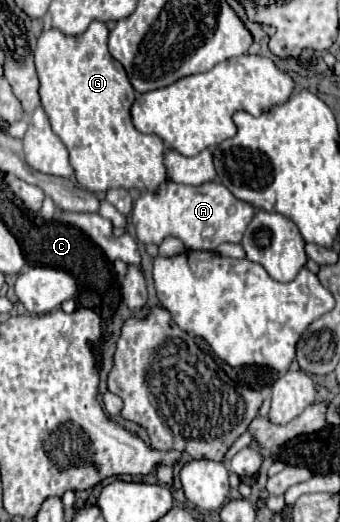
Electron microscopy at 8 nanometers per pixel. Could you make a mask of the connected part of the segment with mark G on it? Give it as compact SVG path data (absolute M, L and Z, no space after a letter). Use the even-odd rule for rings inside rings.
M93 21L83 35L67 37L57 29L43 31L37 39L35 65L39 73L39 95L45 113L49 115L53 131L69 149L71 165L75 169L77 183L91 193L105 193L109 189L139 189L155 193L163 181L167 181L167 169L163 163L165 143L155 135L139 133L131 123L131 105L135 101L135 89L119 61L107 51L107 27L101 21Z

